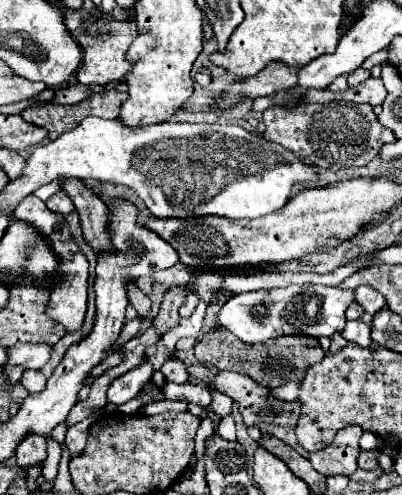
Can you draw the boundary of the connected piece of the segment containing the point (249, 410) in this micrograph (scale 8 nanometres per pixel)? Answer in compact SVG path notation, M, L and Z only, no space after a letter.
M203 364L191 366L189 372L201 380L205 380L207 384L215 384L223 394L227 394L229 398L233 398L239 404L239 410L243 414L243 420L247 426L257 426L261 430L261 434L265 436L275 436L279 440L283 440L285 444L289 444L291 448L297 446L297 438L295 438L295 426L297 426L297 418L301 412L301 404L299 402L281 402L277 398L271 396L269 388L257 386L257 382L253 382L249 376L245 374L237 374L237 372L213 372L209 374L207 368Z

